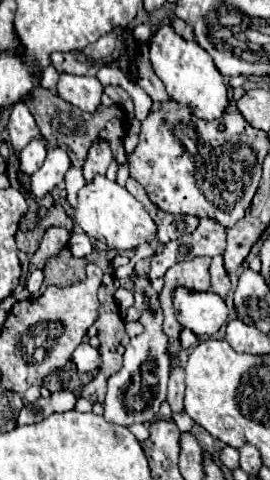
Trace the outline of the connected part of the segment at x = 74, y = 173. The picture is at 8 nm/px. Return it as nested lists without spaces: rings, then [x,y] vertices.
[[[70,167],[68,173],[66,173],[66,191],[68,191],[68,203],[72,207],[76,207],[76,193],[86,185],[84,177],[82,177],[82,171],[78,167]]]

